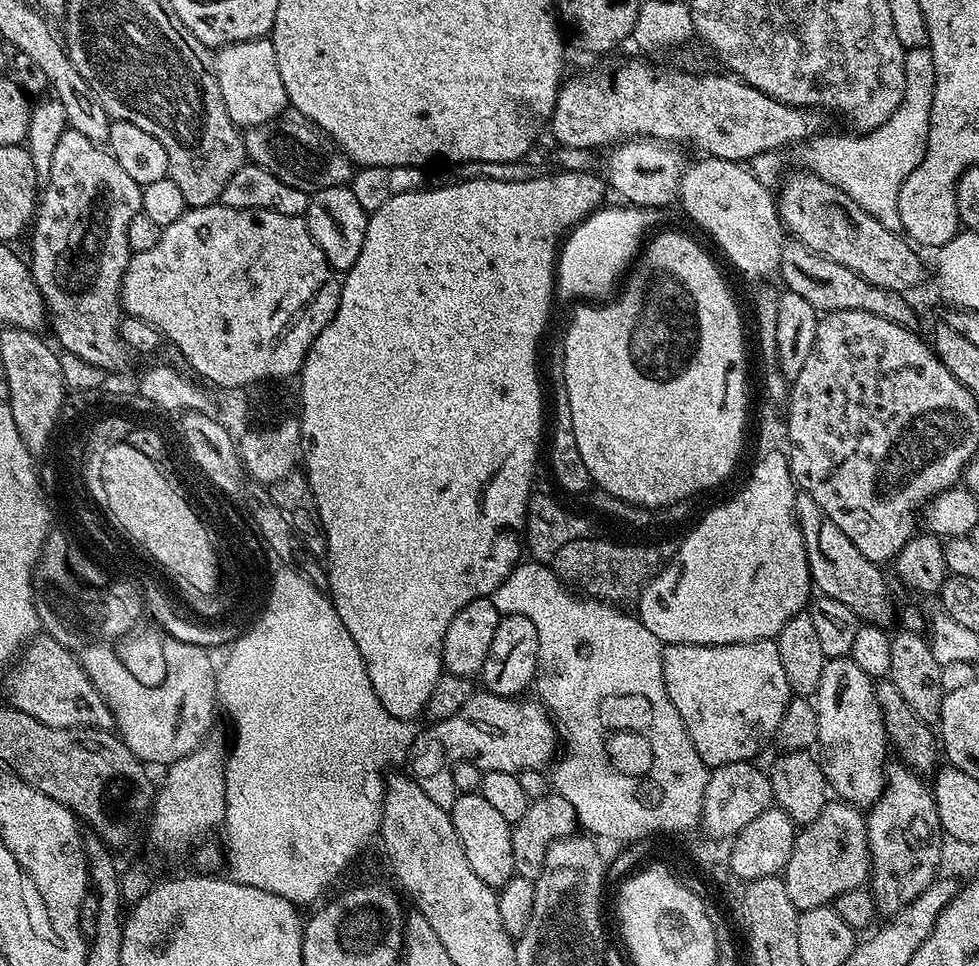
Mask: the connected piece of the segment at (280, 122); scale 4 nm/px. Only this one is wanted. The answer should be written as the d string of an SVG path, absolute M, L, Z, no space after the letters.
M286 110L262 126L247 129L243 137L245 157L294 190L311 194L330 186L345 186L354 175L354 165L343 150L301 112Z

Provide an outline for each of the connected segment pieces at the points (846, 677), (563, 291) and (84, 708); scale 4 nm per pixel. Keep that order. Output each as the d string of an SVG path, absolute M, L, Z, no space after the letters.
M848 656L825 659L822 678L818 678L818 686L814 693L814 703L818 718L816 744L818 749L820 748L819 755L822 757L824 777L828 780L829 789L839 799L854 804L861 810L867 809L884 793L886 765L890 760L888 735L882 726L882 710L878 710L873 677L868 676L866 670L862 670L862 666L858 666L858 662L854 662Z
M620 204L616 208L608 207L597 209L565 237L557 255L554 277L559 299L602 300L609 297L635 261L644 239L654 230L652 228L668 221L671 213L668 208L641 208Z
M33 635L23 645L18 659L7 669L6 675L4 692L8 695L7 703L22 714L30 714L30 718L38 718L38 722L46 726L103 730L113 727L112 711L98 694L94 682L90 682L86 670L82 670L72 652L53 636Z

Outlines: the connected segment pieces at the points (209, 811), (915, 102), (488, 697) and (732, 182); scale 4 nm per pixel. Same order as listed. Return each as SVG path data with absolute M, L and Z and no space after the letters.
M205 739L193 752L167 765L165 772L168 773L164 776L164 785L161 788L159 785L154 796L154 811L151 813L152 829L148 832L148 840L152 843L148 860L152 864L178 863L188 851L191 853L197 846L203 845L215 828L217 831L223 825L226 814L226 778L224 777L226 744L225 741L223 744L220 740L212 739Z
M931 47L909 48L904 54L906 66L906 90L902 90L902 102L898 110L882 122L872 132L847 134L848 136L828 136L821 134L799 145L795 149L796 160L801 169L812 172L818 178L838 186L866 214L882 222L882 226L893 230L900 228L898 218L898 190L902 179L900 164L915 165L918 154L922 154L928 145L930 134L930 106L934 106L934 58Z
M487 690L473 691L466 706L462 706L458 714L437 720L418 734L406 761L407 767L412 767L412 779L422 786L423 792L433 802L438 802L438 806L451 809L454 799L452 767L460 760L473 763L482 773L494 770L520 773L527 768L547 769L558 752L555 723L543 704L535 699L522 700L496 696Z
M700 158L697 164L689 163L687 167L683 169L680 177L680 187L678 189L678 204L684 207L684 212L697 224L700 228L705 228L706 231L712 235L712 240L721 248L722 251L728 255L728 260L737 268L740 272L749 272L752 276L768 276L777 271L780 266L780 250L786 241L786 229L780 219L780 213L778 211L778 200L775 195L770 193L769 185L758 182L758 178L751 172L743 163L734 160L714 160L711 158Z

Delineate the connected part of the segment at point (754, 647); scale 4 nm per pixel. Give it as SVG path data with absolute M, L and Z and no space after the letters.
M775 639L755 640L754 642L742 642L741 644L670 644L663 649L662 678L666 682L666 694L670 694L670 702L674 702L674 710L682 718L682 722L688 731L690 742L694 742L694 750L698 750L698 758L708 765L709 769L718 766L726 766L730 762L752 762L756 755L767 746L775 737L778 726L788 709L788 701L793 695L793 690L786 682L786 670L782 670L782 654L778 654L778 646Z

